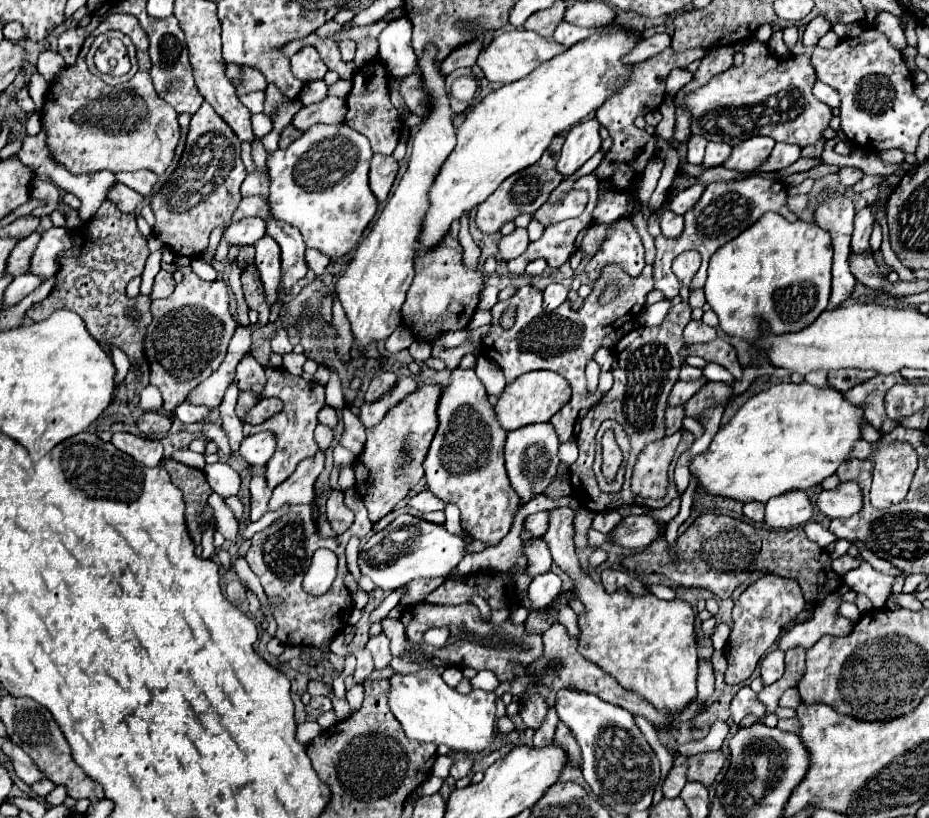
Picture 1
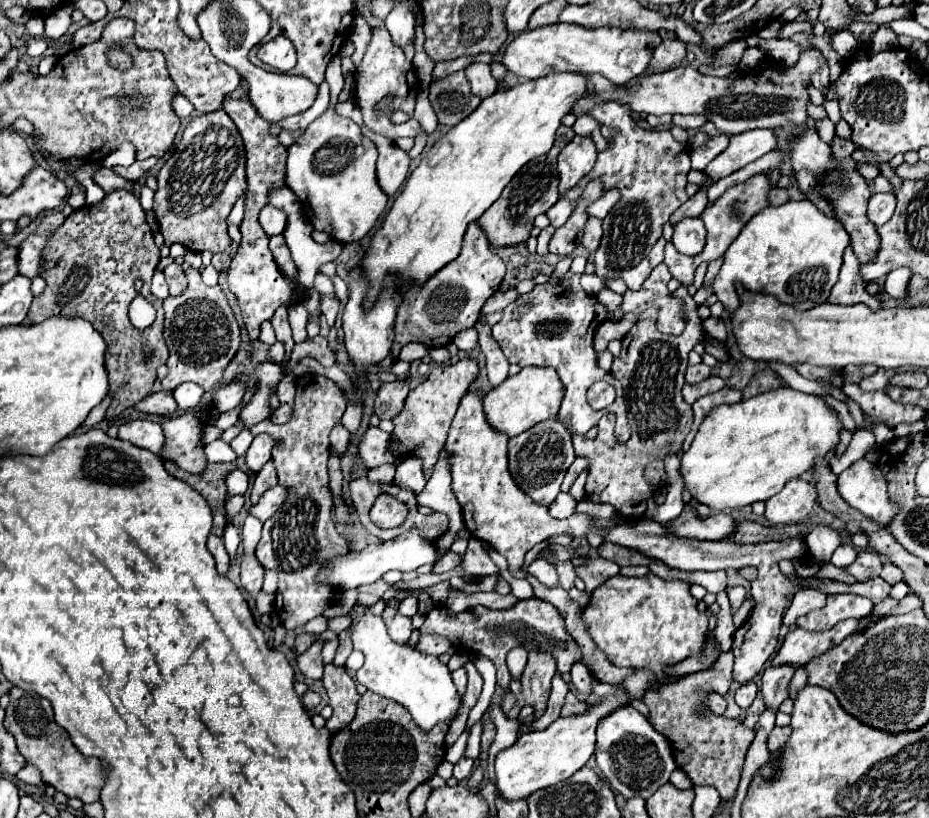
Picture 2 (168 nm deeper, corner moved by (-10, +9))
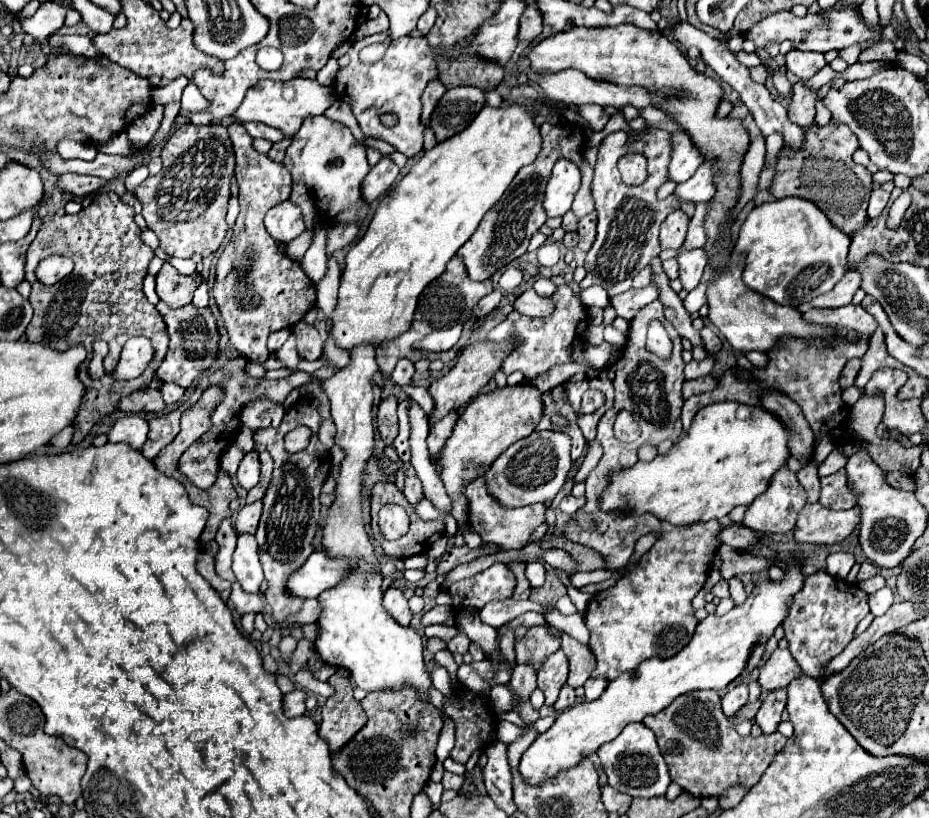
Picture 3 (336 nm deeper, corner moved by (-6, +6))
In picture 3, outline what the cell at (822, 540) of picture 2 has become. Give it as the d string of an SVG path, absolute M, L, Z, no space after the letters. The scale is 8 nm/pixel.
M824 568L806 576L802 590L792 596L788 604L788 614L782 622L788 638L788 648L802 666L804 674L820 678L822 664L830 662L850 644L858 622L868 612L868 594L856 584L848 584L840 578L834 578Z

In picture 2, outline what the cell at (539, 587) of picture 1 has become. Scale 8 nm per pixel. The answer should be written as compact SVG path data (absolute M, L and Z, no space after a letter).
M548 419L530 427L518 437L512 437L508 443L508 469L516 485L526 495L530 495L538 505L550 505L556 499L556 495L560 493L564 473L574 459L576 455L574 455L570 431L554 419Z

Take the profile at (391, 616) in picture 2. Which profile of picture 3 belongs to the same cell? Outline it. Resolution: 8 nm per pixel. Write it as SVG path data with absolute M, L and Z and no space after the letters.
M388 588L384 594L384 608L386 612L402 626L408 626L412 620L412 612L408 608L408 600L398 588Z

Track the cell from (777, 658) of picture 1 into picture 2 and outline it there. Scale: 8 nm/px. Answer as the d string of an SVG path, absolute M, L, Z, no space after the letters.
M782 665L782 667L768 667L762 677L762 699L764 707L770 711L778 711L780 703L788 699L788 685L794 677L794 667L792 665Z

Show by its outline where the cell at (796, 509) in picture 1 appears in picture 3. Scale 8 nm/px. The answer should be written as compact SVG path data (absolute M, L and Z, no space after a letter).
M782 468L772 476L768 492L748 506L742 524L756 532L788 532L796 526L796 518L806 502L806 490L796 480L796 474Z

